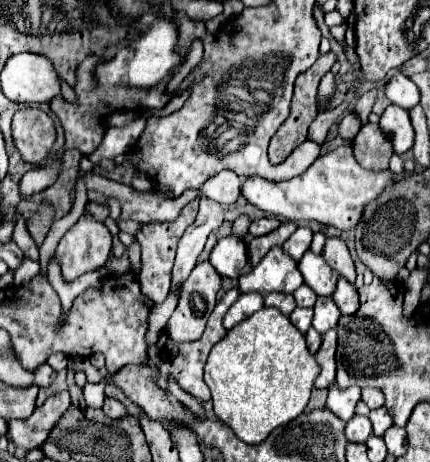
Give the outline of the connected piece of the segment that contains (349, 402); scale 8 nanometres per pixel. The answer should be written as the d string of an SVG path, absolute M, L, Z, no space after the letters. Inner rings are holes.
M331 388L325 408L339 416L343 422L351 420L355 414L355 404L361 400L361 388Z

